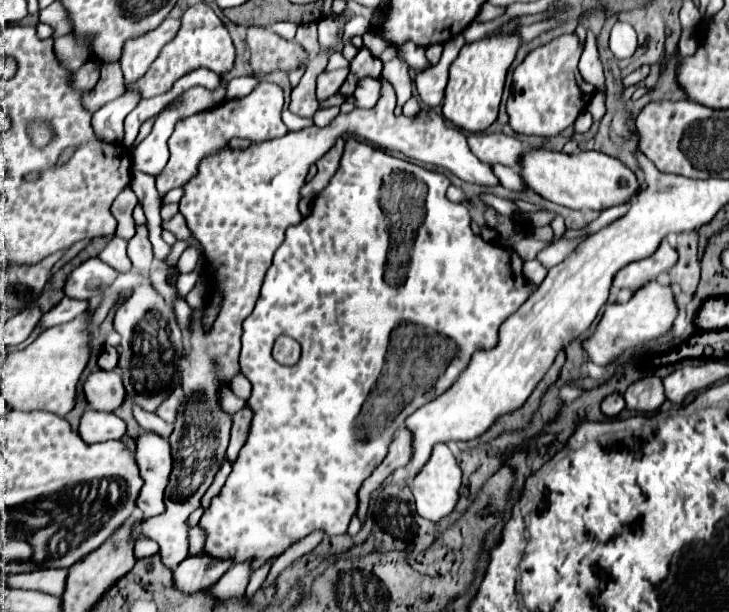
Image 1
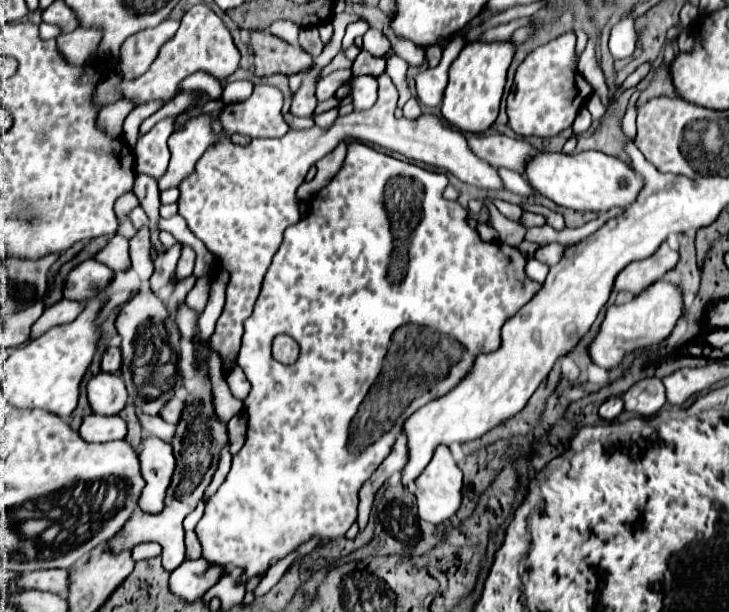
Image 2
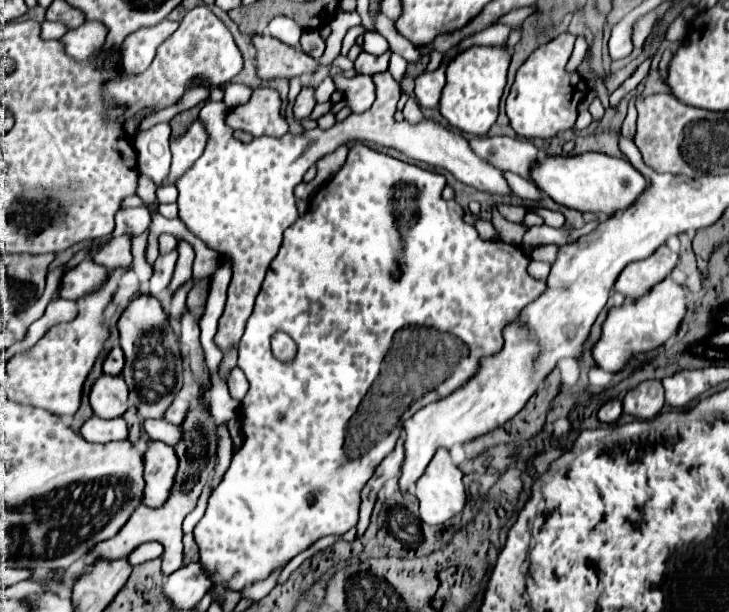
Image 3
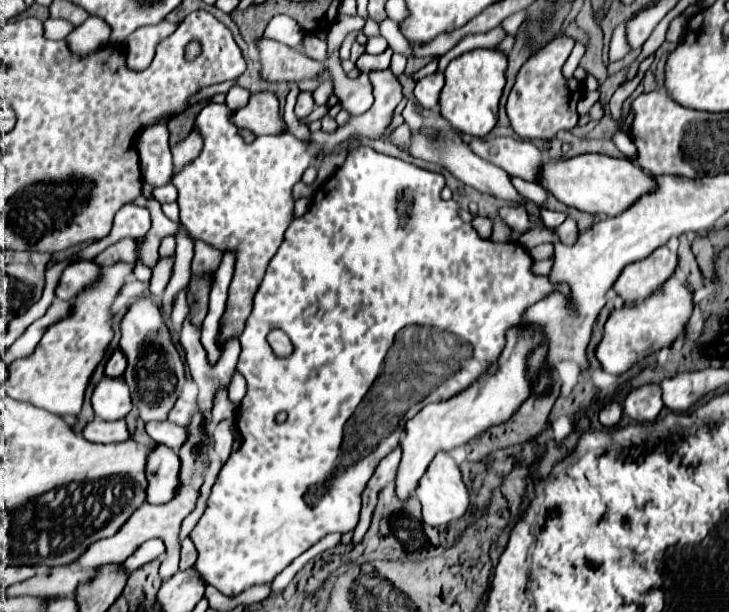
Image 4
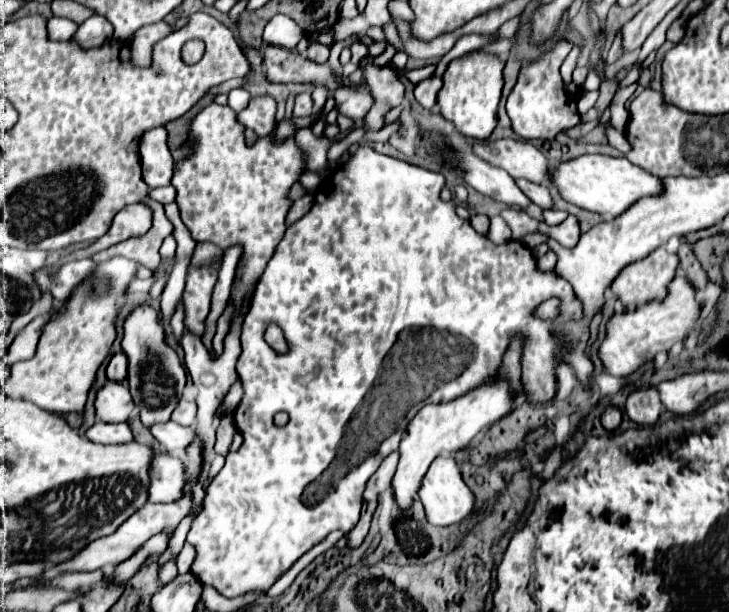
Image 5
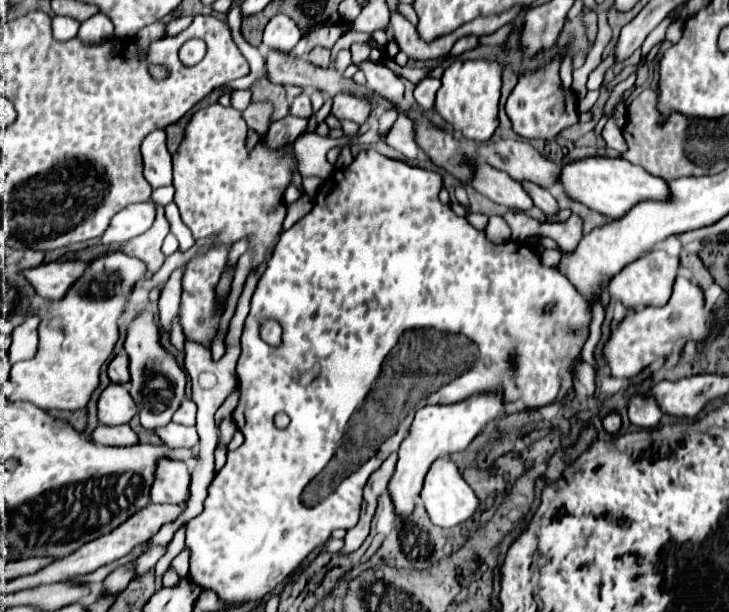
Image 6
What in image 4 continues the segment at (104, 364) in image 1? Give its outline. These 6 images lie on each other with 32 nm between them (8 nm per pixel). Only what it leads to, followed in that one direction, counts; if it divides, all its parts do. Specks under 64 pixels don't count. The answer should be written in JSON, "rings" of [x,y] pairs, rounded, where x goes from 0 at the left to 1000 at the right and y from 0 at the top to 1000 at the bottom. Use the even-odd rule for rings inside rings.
{"rings":[[[156,572],[156,575],[154,575],[154,582],[148,585],[145,598],[143,598],[145,614],[165,618],[165,614],[170,611],[170,601],[173,601],[173,582],[167,578],[167,572]]]}

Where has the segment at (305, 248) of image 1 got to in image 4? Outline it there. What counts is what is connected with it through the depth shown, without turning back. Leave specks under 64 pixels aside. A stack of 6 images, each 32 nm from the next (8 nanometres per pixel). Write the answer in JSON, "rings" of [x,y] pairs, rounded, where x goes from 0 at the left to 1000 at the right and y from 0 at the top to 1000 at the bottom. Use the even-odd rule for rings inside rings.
{"rings":[[[488,239],[488,242],[483,242],[477,248],[477,258],[475,258],[472,271],[464,275],[461,284],[433,310],[433,317],[428,320],[428,333],[425,333],[428,340],[417,353],[406,356],[395,369],[395,376],[390,382],[390,395],[381,405],[381,415],[368,431],[365,451],[362,451],[362,458],[359,458],[359,464],[357,464],[357,471],[351,477],[351,487],[348,487],[346,513],[343,513],[343,520],[337,526],[337,536],[335,536],[335,542],[329,549],[332,575],[329,575],[329,588],[326,588],[326,605],[335,611],[335,618],[340,624],[340,641],[337,641],[335,654],[329,657],[329,667],[326,667],[326,676],[324,676],[324,693],[326,693],[326,703],[329,703],[329,709],[335,716],[335,725],[324,739],[318,739],[318,745],[313,748],[310,761],[302,768],[302,775],[299,775],[299,781],[296,781],[296,788],[291,794],[291,807],[285,814],[283,837],[277,840],[277,846],[272,850],[272,856],[266,859],[266,866],[261,873],[261,879],[263,879],[263,886],[269,889],[269,899],[272,899],[272,915],[266,922],[269,931],[280,941],[280,948],[288,958],[299,961],[305,971],[324,974],[324,971],[329,971],[332,964],[337,964],[337,961],[343,961],[348,954],[373,951],[406,908],[420,902],[428,889],[433,889],[447,873],[455,873],[455,869],[472,873],[472,869],[480,869],[483,863],[488,863],[491,840],[494,840],[494,807],[497,807],[502,788],[508,784],[508,778],[513,775],[516,761],[521,758],[521,752],[527,745],[532,745],[546,729],[554,690],[560,683],[565,683],[584,660],[615,654],[615,647],[623,647],[626,641],[634,641],[636,634],[642,634],[642,627],[647,621],[653,621],[653,614],[658,614],[658,608],[664,608],[664,598],[669,598],[669,592],[680,588],[680,582],[691,572],[691,562],[694,562],[691,542],[697,536],[702,536],[702,533],[719,529],[719,523],[716,523],[719,503],[730,500],[735,490],[741,490],[741,484],[749,484],[752,477],[757,477],[763,471],[771,474],[771,477],[779,477],[779,471],[760,467],[746,451],[730,451],[730,444],[727,444],[730,422],[713,399],[705,399],[705,395],[675,395],[675,392],[658,389],[656,379],[647,373],[647,366],[634,363],[634,356],[628,350],[631,337],[626,330],[612,330],[612,327],[604,324],[604,314],[609,307],[609,301],[612,297],[609,297],[606,284],[598,284],[598,281],[573,275],[568,268],[560,268],[554,261],[521,252],[521,248],[510,245],[508,239]],[[379,536],[390,539],[398,549],[401,562],[406,565],[406,572],[403,572],[403,578],[398,585],[384,588],[381,582],[376,582],[376,575],[373,575],[373,569],[370,569],[370,562],[365,556],[365,549]],[[551,539],[562,542],[562,549],[565,549],[565,565],[568,565],[565,569],[565,582],[576,582],[576,585],[582,585],[579,592],[584,592],[584,595],[573,595],[576,605],[579,605],[579,598],[584,601],[584,631],[582,631],[582,621],[565,621],[568,627],[565,627],[562,667],[543,690],[543,696],[538,696],[538,706],[532,712],[516,712],[516,709],[508,712],[505,722],[497,722],[494,748],[486,752],[483,758],[475,758],[475,752],[472,752],[472,761],[469,761],[472,696],[480,686],[480,680],[486,676],[488,663],[497,657],[497,650],[505,641],[505,634],[510,631],[510,621],[516,621],[516,614],[521,611],[524,588],[527,588],[529,575],[535,572],[535,565],[540,562],[543,546],[551,542]],[[384,673],[392,673],[392,680],[395,680],[387,693],[379,690],[379,676],[384,676]]]}

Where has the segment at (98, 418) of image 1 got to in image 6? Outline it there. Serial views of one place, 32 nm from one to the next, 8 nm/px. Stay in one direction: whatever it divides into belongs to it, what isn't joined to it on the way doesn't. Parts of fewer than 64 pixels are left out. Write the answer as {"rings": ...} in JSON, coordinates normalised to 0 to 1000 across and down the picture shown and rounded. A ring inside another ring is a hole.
{"rings":[[[134,693],[123,706],[123,716],[132,725],[143,725],[143,729],[176,729],[176,725],[189,722],[189,712],[181,706],[181,699],[176,693],[165,693],[165,696]]]}

